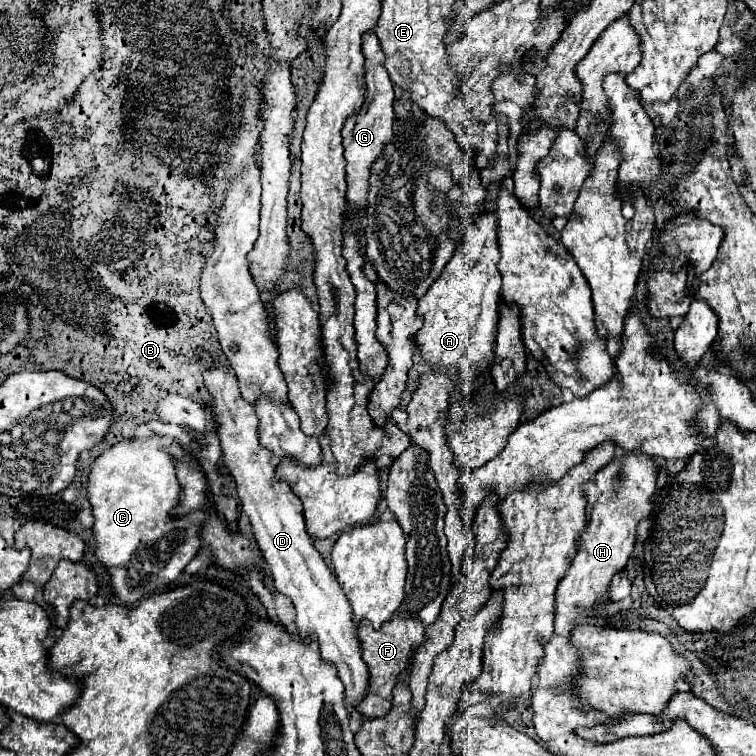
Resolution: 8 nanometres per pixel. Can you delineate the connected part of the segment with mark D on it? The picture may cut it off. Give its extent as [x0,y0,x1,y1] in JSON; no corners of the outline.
[204,367,370,721]

